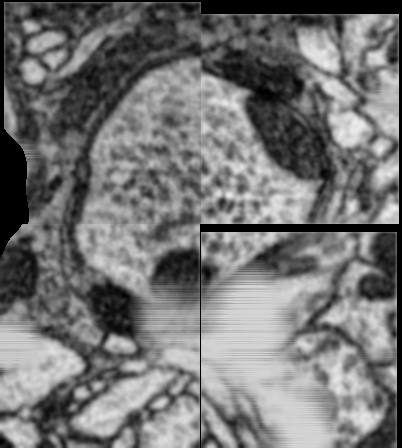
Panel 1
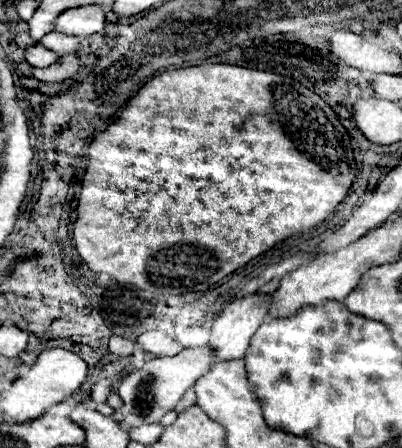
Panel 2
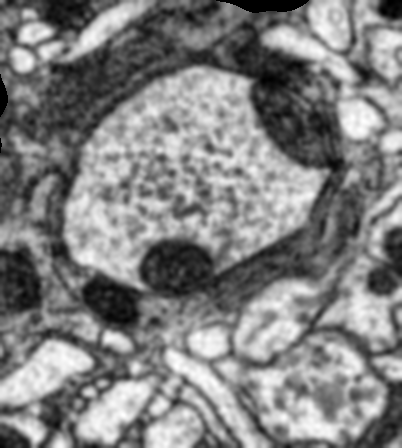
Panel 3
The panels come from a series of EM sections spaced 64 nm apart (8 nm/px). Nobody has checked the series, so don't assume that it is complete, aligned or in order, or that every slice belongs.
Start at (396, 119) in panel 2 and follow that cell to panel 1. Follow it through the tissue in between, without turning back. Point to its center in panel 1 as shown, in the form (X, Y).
(350, 129)

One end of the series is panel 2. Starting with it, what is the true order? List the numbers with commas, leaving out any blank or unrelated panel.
2, 1, 3

